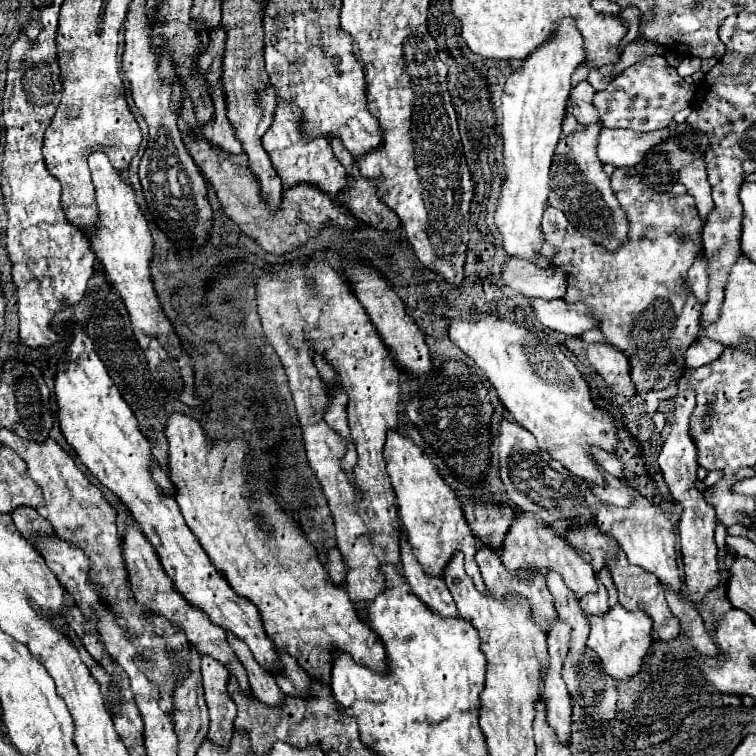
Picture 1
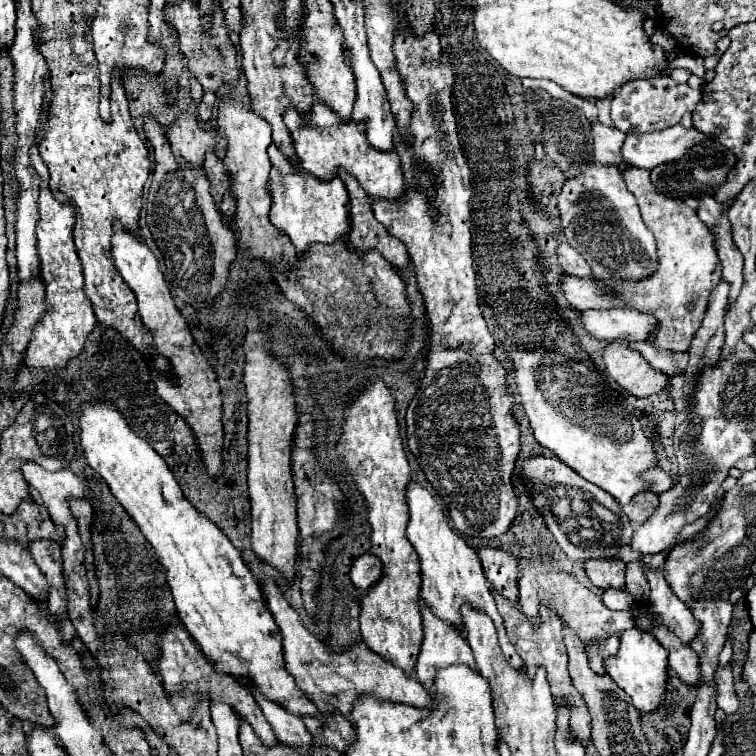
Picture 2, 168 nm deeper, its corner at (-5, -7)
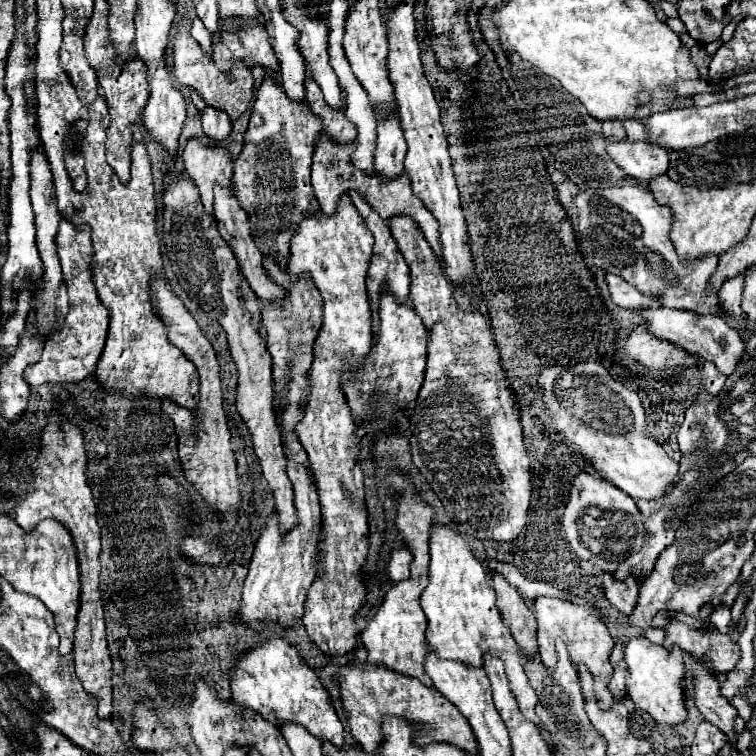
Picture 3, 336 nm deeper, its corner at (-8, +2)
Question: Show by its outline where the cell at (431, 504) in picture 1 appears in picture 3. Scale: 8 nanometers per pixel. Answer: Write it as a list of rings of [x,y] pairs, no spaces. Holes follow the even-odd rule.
[[[432,526],[432,532],[430,532],[430,584],[420,598],[422,610],[428,618],[426,640],[428,640],[430,648],[438,654],[438,658],[458,660],[458,662],[466,664],[468,668],[482,668],[486,654],[500,658],[504,662],[510,690],[514,692],[520,712],[524,714],[526,720],[530,720],[538,726],[544,742],[550,746],[550,750],[554,750],[556,744],[550,740],[548,730],[542,728],[542,722],[534,712],[536,692],[528,684],[528,676],[522,666],[522,656],[518,652],[518,644],[514,644],[514,638],[510,636],[510,632],[506,632],[506,626],[502,624],[502,616],[496,608],[494,588],[490,588],[490,580],[492,580],[490,572],[472,554],[468,542],[460,534],[452,532],[446,526]]]

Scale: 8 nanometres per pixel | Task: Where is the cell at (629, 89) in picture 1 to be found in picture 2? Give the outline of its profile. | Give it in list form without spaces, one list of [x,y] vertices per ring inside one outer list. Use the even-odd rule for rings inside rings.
[[[669,75],[635,79],[635,81],[625,83],[623,89],[619,89],[619,93],[615,93],[615,97],[611,101],[611,121],[623,133],[649,133],[649,131],[655,133],[655,131],[661,131],[661,129],[677,125],[685,113],[695,111],[695,105],[699,101],[701,101],[701,91],[699,89],[691,89],[687,83],[677,83]]]

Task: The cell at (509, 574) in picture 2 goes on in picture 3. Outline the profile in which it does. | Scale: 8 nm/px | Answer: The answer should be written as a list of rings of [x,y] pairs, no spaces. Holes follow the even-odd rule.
[[[492,576],[492,588],[496,592],[496,606],[502,612],[502,622],[514,636],[520,646],[522,656],[534,658],[538,654],[536,642],[536,618],[526,602],[518,596],[516,588],[512,588],[502,576]]]

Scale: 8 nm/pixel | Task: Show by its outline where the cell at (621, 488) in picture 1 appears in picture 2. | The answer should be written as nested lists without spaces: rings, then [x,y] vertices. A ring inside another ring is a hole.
[[[641,491],[641,493],[637,493],[637,495],[633,497],[631,503],[627,503],[627,505],[623,507],[623,513],[631,519],[631,523],[641,525],[641,523],[645,523],[645,521],[655,513],[657,501],[659,501],[657,495],[651,495],[651,493],[647,493],[647,491]]]

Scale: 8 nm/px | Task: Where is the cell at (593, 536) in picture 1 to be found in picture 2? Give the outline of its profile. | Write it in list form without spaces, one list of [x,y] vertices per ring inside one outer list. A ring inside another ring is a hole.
[[[587,559],[585,573],[595,587],[625,587],[625,563],[619,559]]]

